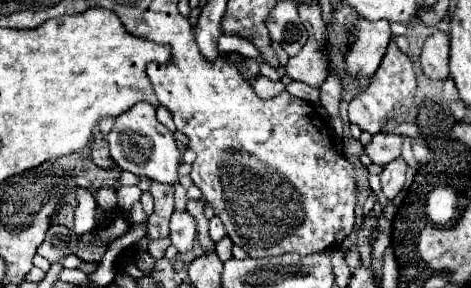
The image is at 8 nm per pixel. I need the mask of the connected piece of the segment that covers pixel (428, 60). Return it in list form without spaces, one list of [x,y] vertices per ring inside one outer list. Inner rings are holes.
[[[434,32],[424,48],[422,48],[422,56],[420,56],[420,64],[424,74],[430,80],[446,80],[450,76],[448,70],[448,50],[450,50],[450,40],[446,32]]]

